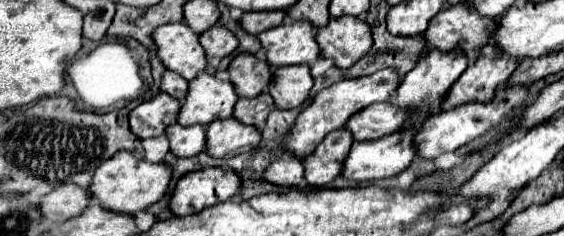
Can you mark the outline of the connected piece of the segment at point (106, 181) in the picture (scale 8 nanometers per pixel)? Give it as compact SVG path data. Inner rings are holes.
M123 150L123 152L117 152L113 158L109 158L109 162L105 162L105 166L97 168L97 174L93 176L93 184L89 186L89 192L107 210L135 214L165 196L171 176L173 176L173 168L169 164L165 164L165 162L153 164L147 160L135 158L133 152Z

